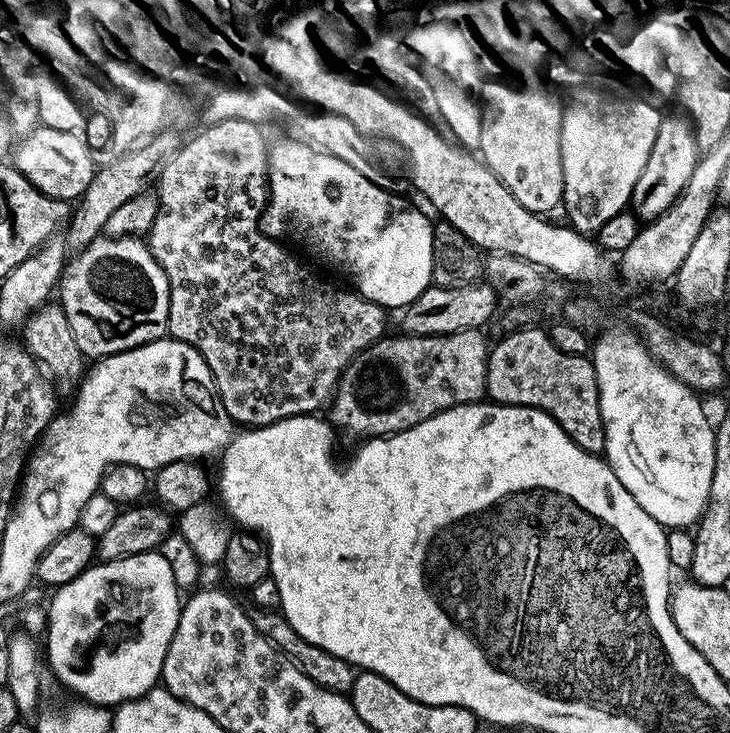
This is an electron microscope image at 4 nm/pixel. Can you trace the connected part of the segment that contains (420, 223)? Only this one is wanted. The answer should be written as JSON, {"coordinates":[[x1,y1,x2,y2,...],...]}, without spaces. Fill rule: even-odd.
{"coordinates":[[285,143,268,148,268,204,262,210,260,229,273,240,283,241,284,228,292,228,314,255,352,276,355,291,367,300,383,304,388,310,407,308,432,284,433,221,403,204,399,195,367,181,346,162,333,159,330,153,317,151,308,144]]}

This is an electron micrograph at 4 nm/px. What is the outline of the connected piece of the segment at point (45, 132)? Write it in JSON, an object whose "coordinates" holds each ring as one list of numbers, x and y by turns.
{"coordinates":[[41,126,35,128,21,144,24,145,15,149,14,165,38,191,52,200,79,201,94,175,92,153,83,138]]}

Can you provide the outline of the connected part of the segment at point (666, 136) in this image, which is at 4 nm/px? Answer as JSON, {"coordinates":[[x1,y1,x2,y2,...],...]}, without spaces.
{"coordinates":[[665,115,658,126,658,138,654,138,654,147,650,149,650,158,646,158,646,166,642,169,642,178,632,191,631,211,637,220,651,222,657,220,682,194,690,174,694,174,694,166,698,159,696,133,692,130,692,121,687,115]]}

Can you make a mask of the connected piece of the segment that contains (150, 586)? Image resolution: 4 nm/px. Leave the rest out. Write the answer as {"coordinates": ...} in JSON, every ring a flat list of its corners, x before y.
{"coordinates":[[160,551,143,552,142,554,134,554,130,558,122,558,121,560,105,560,93,563,91,566,85,568,82,574,78,574,78,578,66,582,62,587,55,589,51,595,52,601,46,604,48,614,48,626,46,629,48,660,46,656,46,664,47,667,48,664,52,667,53,674,76,695,73,697,79,698,81,701,89,704,119,706,127,700,136,700,140,696,146,695,151,688,155,688,161,683,162,677,160,671,164,665,166,650,170,646,170,642,174,638,174,630,178,626,178,618,180,617,180,609,182,607,182,592,176,586,173,571,170,570,169,563,166,562,166,558,162,556]]}

